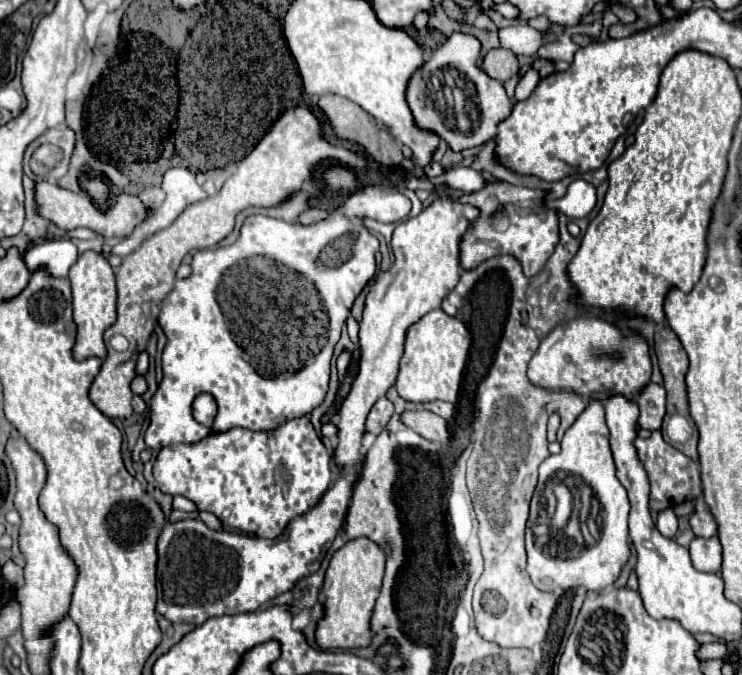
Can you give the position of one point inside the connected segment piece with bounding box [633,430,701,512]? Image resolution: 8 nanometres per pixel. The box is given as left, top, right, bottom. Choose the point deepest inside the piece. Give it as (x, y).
(674, 477)

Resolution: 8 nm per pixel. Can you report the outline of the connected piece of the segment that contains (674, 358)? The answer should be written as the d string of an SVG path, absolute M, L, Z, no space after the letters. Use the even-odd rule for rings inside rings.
M663 328L659 338L655 338L655 354L659 360L661 374L665 378L667 390L667 416L675 412L689 418L687 406L687 390L685 390L685 372L687 372L687 352L683 350L679 338L673 334L671 328Z

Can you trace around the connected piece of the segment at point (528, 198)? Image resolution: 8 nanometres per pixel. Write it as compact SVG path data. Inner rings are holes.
M489 182L483 190L463 196L459 200L469 202L481 210L479 220L469 228L469 232L461 240L461 268L465 270L477 266L489 256L505 252L513 254L521 262L525 276L535 276L551 256L555 244L559 242L555 210L541 208L541 202L545 200L541 190L517 188L503 182Z

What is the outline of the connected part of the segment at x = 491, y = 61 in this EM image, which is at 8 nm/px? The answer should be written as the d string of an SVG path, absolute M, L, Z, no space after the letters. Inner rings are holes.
M493 48L489 50L481 62L479 62L479 70L487 72L491 78L505 82L509 80L515 72L519 72L519 62L517 56L511 50L505 48Z

